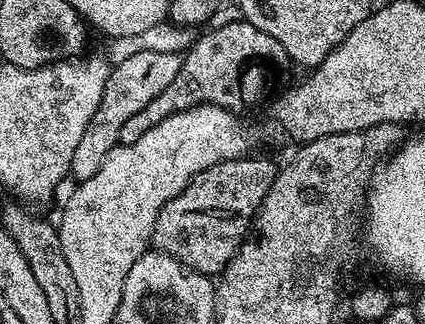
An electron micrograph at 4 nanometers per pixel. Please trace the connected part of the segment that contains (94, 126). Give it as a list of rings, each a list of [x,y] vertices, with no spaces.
[[[138,49],[111,68],[100,107],[96,107],[96,115],[92,115],[88,127],[84,127],[84,136],[80,138],[76,152],[72,155],[69,176],[74,177],[75,182],[92,179],[92,175],[100,171],[100,163],[104,163],[108,151],[118,146],[120,127],[124,127],[124,123],[128,123],[128,119],[132,119],[136,111],[148,107],[148,103],[152,103],[152,99],[156,99],[156,95],[164,91],[164,87],[168,87],[172,79],[176,79],[182,59],[181,52],[173,53],[170,49]]]

